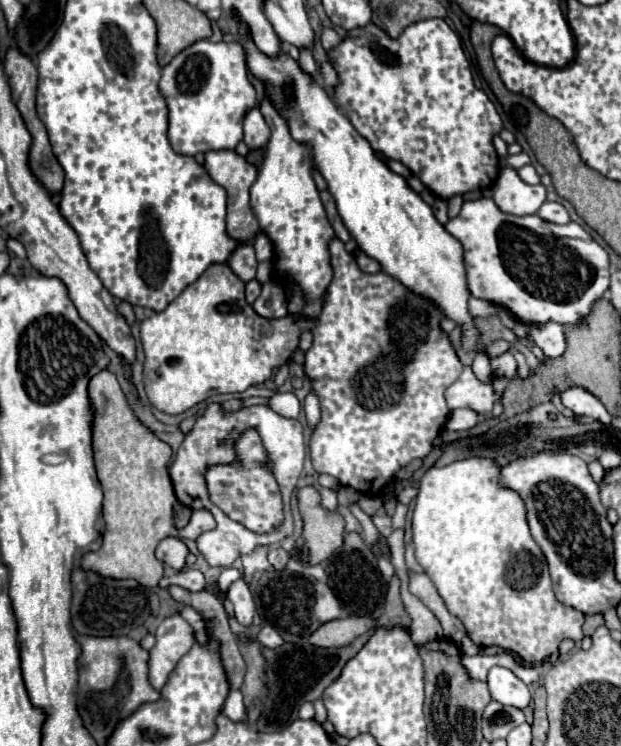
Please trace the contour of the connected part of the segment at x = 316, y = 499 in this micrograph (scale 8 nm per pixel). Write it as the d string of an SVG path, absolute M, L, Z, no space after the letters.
M305 486L297 492L299 510L303 516L303 538L309 548L309 564L319 564L333 556L333 552L343 544L345 520L339 512L329 512L321 508L321 496L317 488Z

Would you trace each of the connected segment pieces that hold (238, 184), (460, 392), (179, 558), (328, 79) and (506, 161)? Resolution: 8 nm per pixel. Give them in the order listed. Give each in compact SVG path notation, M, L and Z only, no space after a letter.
M235 150L207 152L203 166L209 172L209 176L217 184L221 184L229 194L229 200L227 200L227 232L229 232L229 236L233 236L237 240L253 240L259 234L259 222L257 222L251 202L249 202L249 188L257 180L257 168L251 162L247 162L245 156L239 156Z
M465 368L461 376L445 390L445 398L451 410L455 408L471 408L479 414L487 414L493 410L493 402L499 400L497 394L493 394L491 382L483 384L475 378L471 368Z
M165 538L157 546L157 558L165 564L169 564L173 570L183 570L185 568L185 558L189 550L179 538Z
M325 62L325 64L321 66L321 74L323 74L323 82L325 82L327 88L333 88L333 86L337 84L337 80L339 80L337 70L335 70L333 64L329 64L329 62Z
M521 152L516 155L507 155L506 158L500 159L500 166L510 166L516 170L521 168L522 166L529 164L530 158L525 152Z

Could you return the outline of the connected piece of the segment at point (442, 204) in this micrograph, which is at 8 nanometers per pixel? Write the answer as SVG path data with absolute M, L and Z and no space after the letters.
M437 198L433 205L433 210L437 220L445 225L449 220L447 201Z

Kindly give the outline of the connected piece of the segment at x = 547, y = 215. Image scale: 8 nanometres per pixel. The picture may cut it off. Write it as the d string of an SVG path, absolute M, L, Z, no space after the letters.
M545 202L545 204L537 210L537 214L539 214L543 220L555 222L555 224L569 224L569 222L571 222L571 220L569 220L569 212L567 212L565 206L559 204L559 202Z

